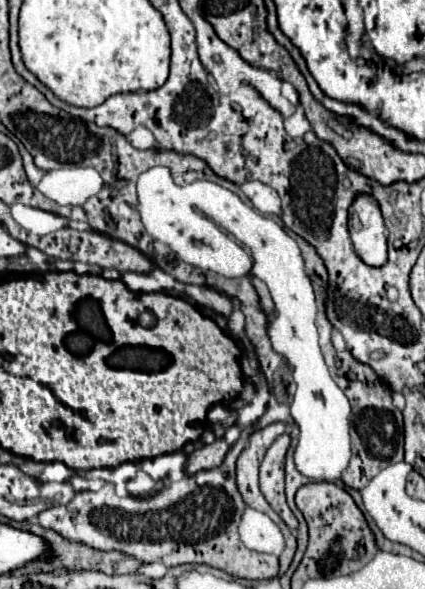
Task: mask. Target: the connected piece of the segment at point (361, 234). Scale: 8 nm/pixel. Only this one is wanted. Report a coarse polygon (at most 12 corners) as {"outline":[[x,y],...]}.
{"outline":[[357,196],[349,234],[357,256],[373,268],[387,262],[379,206]]}

